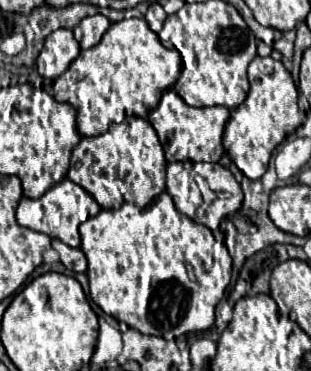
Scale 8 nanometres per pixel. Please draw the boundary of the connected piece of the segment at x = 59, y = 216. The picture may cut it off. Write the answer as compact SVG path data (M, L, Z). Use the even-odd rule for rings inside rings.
M65 178L59 184L55 184L53 188L49 188L39 200L21 198L19 208L17 208L17 222L25 228L31 228L35 232L43 232L51 238L65 242L67 246L77 248L81 244L79 224L83 224L88 218L97 215L99 211L100 206L93 200L93 196L89 192L85 192L79 184Z

